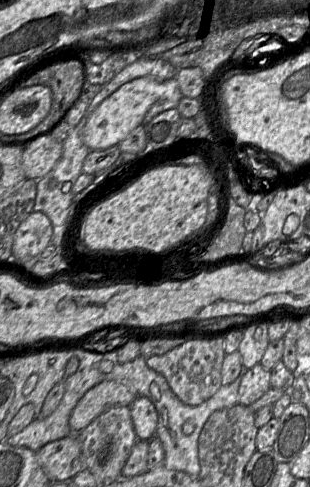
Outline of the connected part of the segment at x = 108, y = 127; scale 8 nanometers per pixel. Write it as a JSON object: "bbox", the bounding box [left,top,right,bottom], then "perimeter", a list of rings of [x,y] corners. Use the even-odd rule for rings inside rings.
{"bbox":[83,77,162,150],"perimeter":[[[140,77],[119,87],[91,113],[84,127],[83,142],[89,150],[108,149],[119,144],[142,124],[149,108],[162,93],[162,82]]]}

